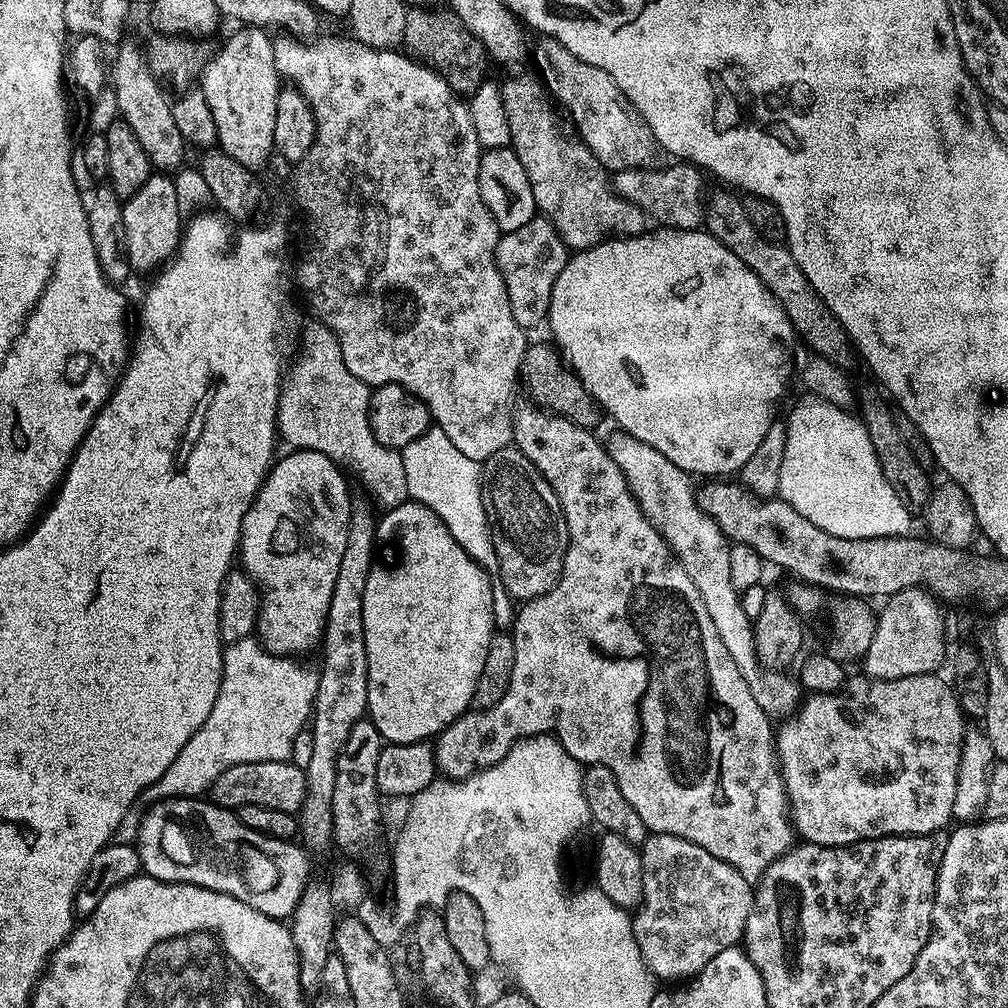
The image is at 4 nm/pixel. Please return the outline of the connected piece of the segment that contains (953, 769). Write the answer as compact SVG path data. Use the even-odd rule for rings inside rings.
M927 672L893 680L860 678L860 681L850 688L835 695L809 695L799 707L798 713L785 723L789 724L781 732L779 729L776 751L784 773L784 785L788 790L790 814L794 819L795 831L799 835L801 832L804 835L801 837L809 844L846 848L859 844L861 840L877 840L883 836L925 836L947 829L948 822L953 819L951 806L954 805L955 784L958 782L960 749L966 737L966 717L958 706L956 691L951 683L945 677L943 680L940 674Z

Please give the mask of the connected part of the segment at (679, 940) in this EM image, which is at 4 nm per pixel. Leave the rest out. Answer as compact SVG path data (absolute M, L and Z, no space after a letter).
M653 832L639 845L642 858L642 898L632 916L638 950L657 981L680 982L696 976L714 954L743 941L744 927L754 907L754 888L734 866L706 854L702 846L674 834Z

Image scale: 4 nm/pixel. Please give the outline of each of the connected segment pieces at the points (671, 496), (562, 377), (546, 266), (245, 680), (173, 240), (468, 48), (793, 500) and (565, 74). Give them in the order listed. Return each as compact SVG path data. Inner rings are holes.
M622 432L619 435L618 440L608 444L611 457L622 470L628 488L639 502L644 516L664 535L664 541L680 560L680 565L686 574L690 574L690 582L698 586L698 594L702 594L702 603L710 614L710 622L714 622L714 630L718 630L722 646L730 650L730 658L734 658L742 678L746 678L750 694L754 694L754 702L762 706L769 718L791 717L801 703L802 688L793 677L791 680L788 676L779 676L776 672L760 668L762 664L758 659L752 633L754 622L746 618L746 610L742 610L740 605L740 593L734 582L730 582L730 541L722 534L719 526L697 507L694 484L691 484L693 481L689 473L674 466L652 446L639 442L628 433Z
M529 343L520 363L520 370L523 391L524 388L528 391L528 396L532 399L529 401L535 407L589 430L597 427L595 424L599 422L600 416L602 417L601 409L592 395L580 385L576 373L562 363L560 354L550 344Z
M537 214L533 216L526 226L518 226L518 230L510 230L501 235L498 246L496 247L496 268L502 274L506 294L510 298L510 310L514 310L514 322L525 330L531 330L545 323L550 310L550 298L554 294L554 282L558 282L558 274L566 266L570 255L570 249L559 237L558 230L552 224L548 217Z
M249 638L239 640L233 644L227 645L224 650L224 665L222 666L222 682L218 690L218 698L214 698L214 710L210 710L210 714L206 714L206 722L202 722L202 726L198 726L196 733L190 738L190 742L186 742L186 746L182 746L182 750L178 754L178 758L174 758L174 762L170 762L170 770L166 770L166 774L162 774L162 778L158 778L158 782L154 782L149 788L146 788L139 798L139 803L144 806L158 804L162 800L179 800L181 798L200 798L211 789L213 782L217 780L226 770L230 770L232 766L238 766L242 762L278 762L279 760L291 761L292 751L294 750L294 738L298 738L298 734L305 731L306 725L309 723L312 707L316 705L316 695L318 694L318 682L320 681L319 671L315 667L312 668L308 664L303 664L303 659L293 658L289 656L277 656L274 652L269 652L259 639Z
M154 174L146 178L139 190L123 201L123 208L122 219L126 228L126 250L130 268L137 273L151 273L159 269L175 255L182 235L182 213L178 206L178 193L174 191L173 177L168 174Z
M447 6L409 7L402 44L413 57L419 58L433 72L438 73L452 91L461 97L471 97L472 93L478 90L478 86L485 83L484 71L487 70L488 64L490 65L490 57L484 51L484 44L472 37L470 30L466 30L462 18L458 18L458 14L454 14Z
M805 395L805 400L800 400L792 408L792 413L786 416L788 428L788 437L786 438L785 454L783 455L781 482L779 489L779 499L785 500L790 506L794 506L794 510L798 510L798 514L802 514L802 518L810 518L810 522L814 522L814 526L818 526L822 530L826 530L830 534L834 534L838 538L850 538L851 540L879 540L881 537L903 536L909 531L912 520L908 517L910 508L899 500L898 494L891 488L890 483L886 482L883 477L882 467L879 460L875 456L874 448L871 445L870 437L867 434L866 426L863 424L859 415L853 414L851 411L840 408L838 405L832 405L828 401L814 395Z
M540 36L537 41L536 49L530 52L530 60L532 56L536 63L535 71L551 99L557 105L565 104L568 107L579 139L597 156L598 162L613 173L624 168L653 167L657 163L656 155L662 152L660 144L648 123L641 118L640 111L622 94L614 78L610 78L606 70L590 66L590 62L574 58L574 54L570 54L570 50L554 38Z

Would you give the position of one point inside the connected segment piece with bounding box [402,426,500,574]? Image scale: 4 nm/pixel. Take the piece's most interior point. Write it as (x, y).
(438, 475)

